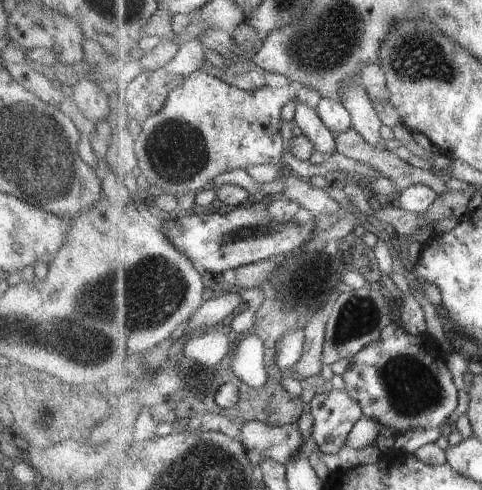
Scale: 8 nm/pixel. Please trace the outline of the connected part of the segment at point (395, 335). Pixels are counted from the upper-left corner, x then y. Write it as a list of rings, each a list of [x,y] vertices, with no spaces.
[[[400,320],[392,322],[383,330],[379,340],[373,340],[351,358],[343,379],[346,391],[361,404],[364,414],[397,434],[415,429],[441,428],[449,423],[451,414],[459,406],[455,378],[444,357],[434,349],[432,339],[427,334],[415,336],[407,332]]]

